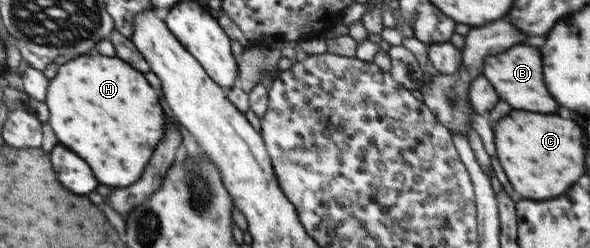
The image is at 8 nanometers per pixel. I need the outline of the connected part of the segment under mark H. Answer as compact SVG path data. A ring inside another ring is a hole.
M79 56L59 66L57 76L49 80L47 100L44 101L49 108L49 124L59 142L73 152L79 152L83 160L91 160L97 180L107 186L125 188L137 182L163 136L163 108L155 90L141 72L131 68L127 62L117 62L109 56Z

